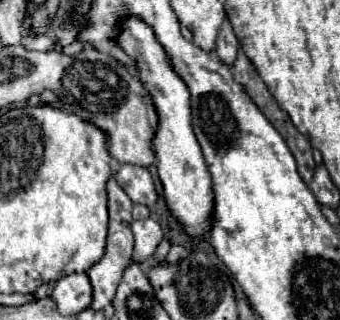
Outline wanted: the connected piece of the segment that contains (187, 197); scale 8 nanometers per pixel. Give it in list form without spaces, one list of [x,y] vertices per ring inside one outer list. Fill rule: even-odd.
[[[127,17],[123,21],[123,31],[119,35],[119,45],[127,55],[137,61],[139,79],[147,87],[153,97],[159,127],[155,131],[153,149],[157,155],[157,173],[165,189],[165,199],[171,213],[183,223],[185,231],[193,237],[203,237],[209,229],[209,213],[213,211],[213,189],[211,175],[207,173],[207,165],[203,161],[201,147],[195,139],[191,127],[191,107],[189,107],[189,91],[187,85],[173,73],[173,67],[167,59],[165,49],[157,43],[149,25],[145,25],[137,17]]]

